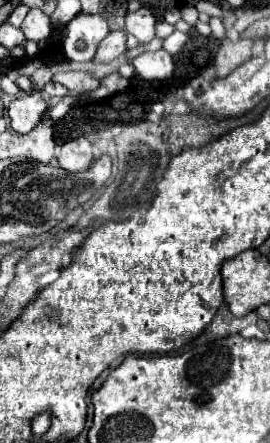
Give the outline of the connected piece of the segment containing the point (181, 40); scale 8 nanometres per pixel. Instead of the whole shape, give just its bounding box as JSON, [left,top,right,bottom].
[163,32,185,56]

